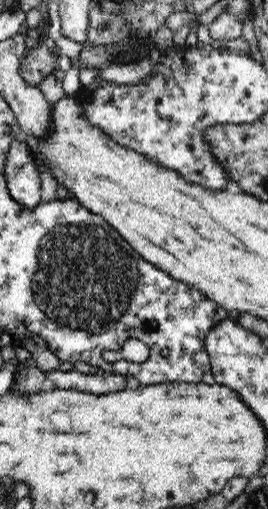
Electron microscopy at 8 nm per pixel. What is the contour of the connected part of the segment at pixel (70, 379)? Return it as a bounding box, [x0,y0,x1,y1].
[45,370,127,394]

